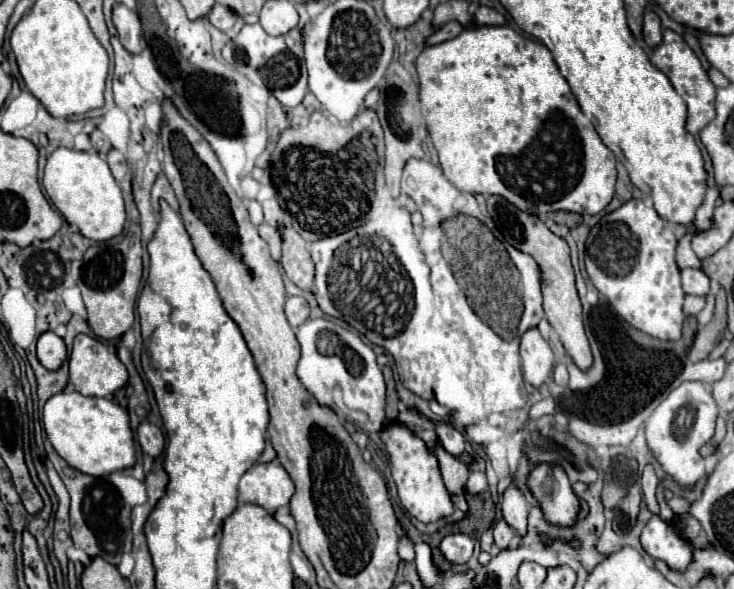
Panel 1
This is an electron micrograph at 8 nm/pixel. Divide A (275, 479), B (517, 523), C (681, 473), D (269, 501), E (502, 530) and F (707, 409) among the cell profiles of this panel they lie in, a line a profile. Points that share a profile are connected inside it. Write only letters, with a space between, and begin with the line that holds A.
A D
B
C F
E

